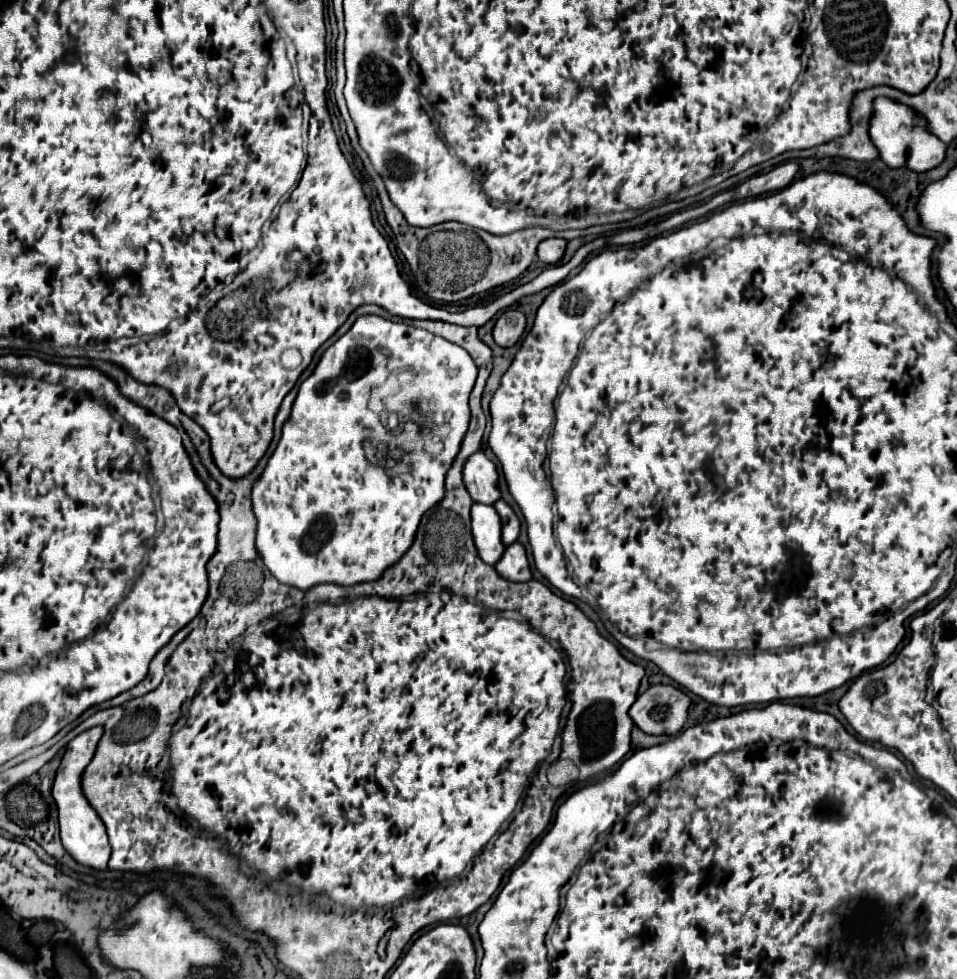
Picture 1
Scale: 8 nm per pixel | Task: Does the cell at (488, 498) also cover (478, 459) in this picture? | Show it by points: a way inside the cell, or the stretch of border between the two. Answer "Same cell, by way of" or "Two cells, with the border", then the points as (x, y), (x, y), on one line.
Same cell, by way of (477, 472)

